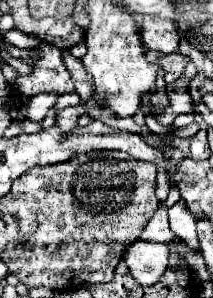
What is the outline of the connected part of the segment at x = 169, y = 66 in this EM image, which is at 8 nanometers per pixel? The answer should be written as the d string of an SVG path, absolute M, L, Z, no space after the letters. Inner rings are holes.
M146 50L146 58L150 64L158 64L160 70L164 70L164 80L170 84L174 80L180 78L188 58L178 54L178 52L172 52L172 54L162 54L162 52L154 52L154 50Z

